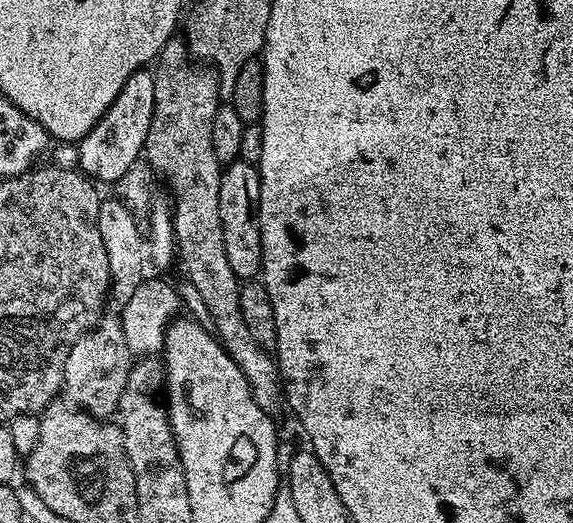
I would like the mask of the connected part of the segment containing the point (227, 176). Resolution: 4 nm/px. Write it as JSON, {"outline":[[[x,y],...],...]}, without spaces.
{"outline":[[[233,161],[220,175],[220,210],[222,231],[226,239],[226,259],[241,282],[247,283],[261,276],[264,268],[262,227],[260,226],[260,171],[248,161]]]}

